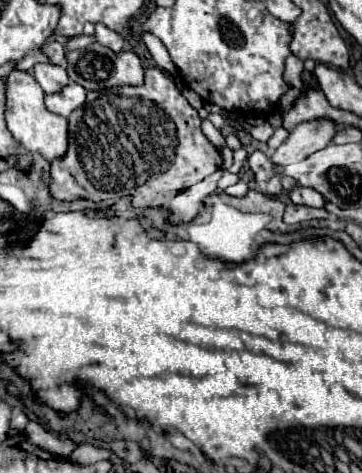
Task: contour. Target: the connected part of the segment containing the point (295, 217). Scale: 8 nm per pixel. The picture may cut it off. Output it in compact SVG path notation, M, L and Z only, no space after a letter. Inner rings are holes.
M288 204L286 212L284 212L284 222L286 224L300 224L306 220L314 220L314 218L328 218L326 210L312 210L306 206L296 206L296 204Z

